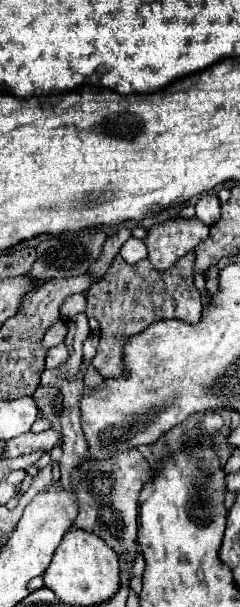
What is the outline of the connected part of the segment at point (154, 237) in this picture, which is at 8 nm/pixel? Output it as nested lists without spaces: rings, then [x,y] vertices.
[[[171,219],[161,225],[153,225],[145,239],[147,259],[159,271],[169,269],[177,259],[193,251],[209,235],[209,227],[193,219]]]

